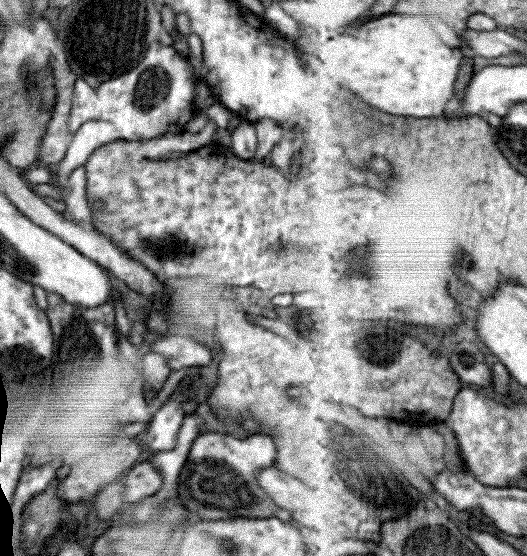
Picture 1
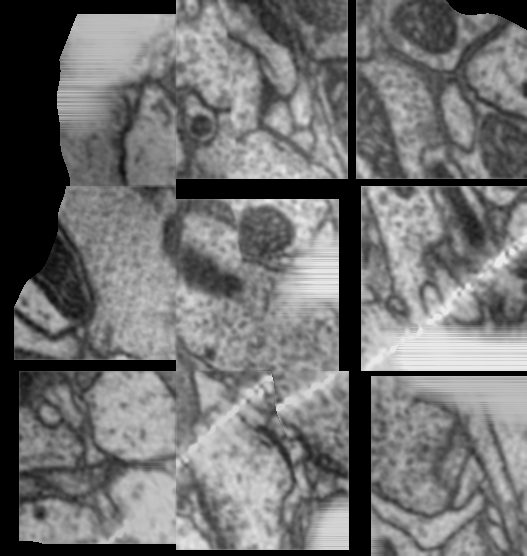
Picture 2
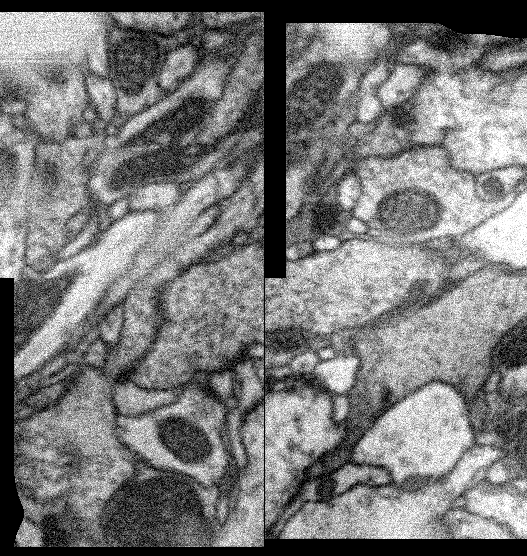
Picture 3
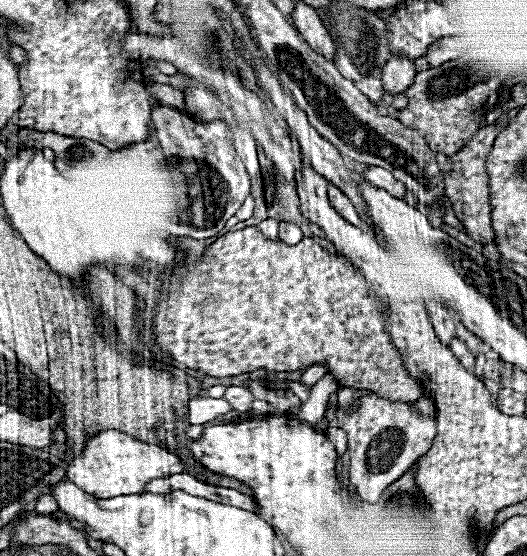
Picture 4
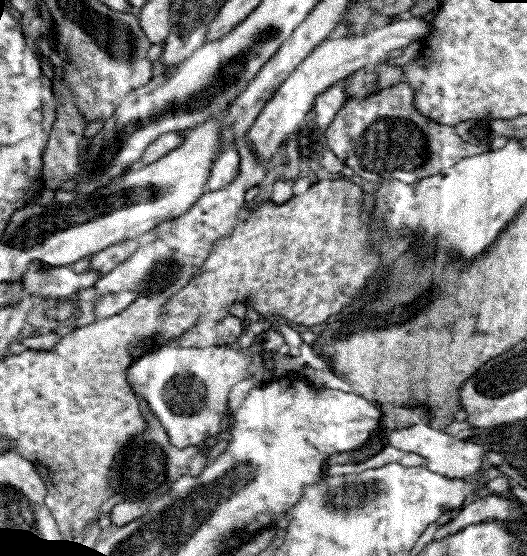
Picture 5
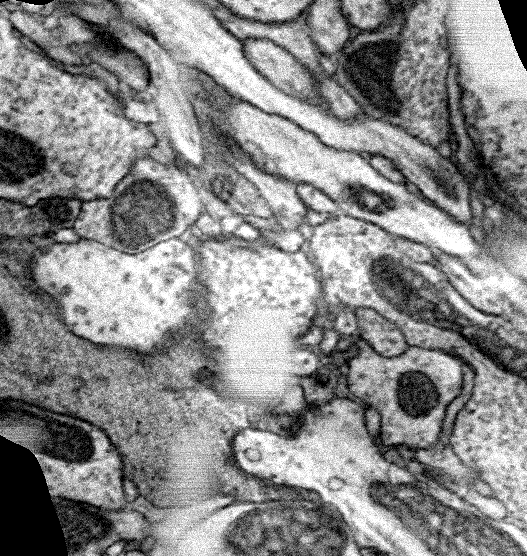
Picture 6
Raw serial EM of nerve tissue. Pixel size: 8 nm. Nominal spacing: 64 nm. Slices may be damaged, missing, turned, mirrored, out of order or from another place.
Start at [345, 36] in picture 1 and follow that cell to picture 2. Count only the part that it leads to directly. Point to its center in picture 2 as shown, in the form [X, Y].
[134, 417]

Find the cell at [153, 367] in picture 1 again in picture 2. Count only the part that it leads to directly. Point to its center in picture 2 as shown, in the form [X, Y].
[488, 328]

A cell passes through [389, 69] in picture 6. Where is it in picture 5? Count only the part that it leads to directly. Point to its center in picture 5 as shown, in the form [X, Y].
[105, 55]

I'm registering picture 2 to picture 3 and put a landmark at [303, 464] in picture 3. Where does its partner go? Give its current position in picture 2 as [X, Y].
[207, 486]

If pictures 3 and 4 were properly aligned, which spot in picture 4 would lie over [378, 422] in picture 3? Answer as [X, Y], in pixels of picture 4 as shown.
[159, 451]

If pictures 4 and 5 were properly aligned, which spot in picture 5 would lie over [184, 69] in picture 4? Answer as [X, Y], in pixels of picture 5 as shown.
[382, 54]

